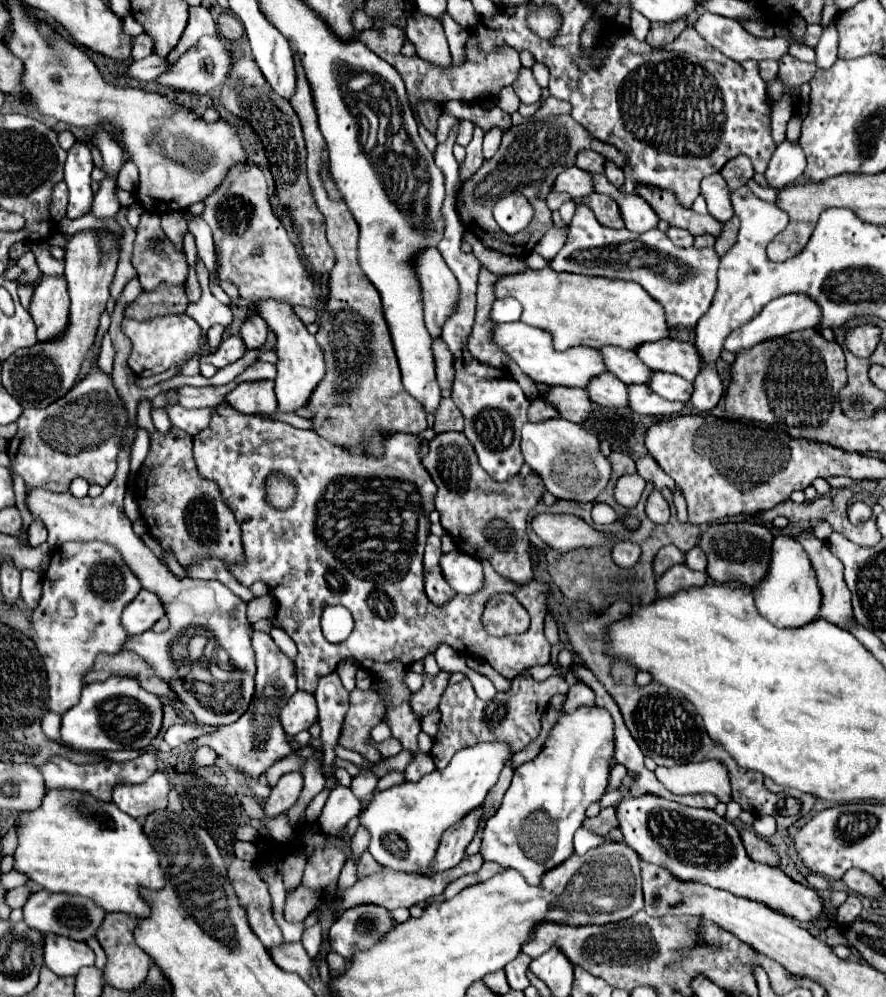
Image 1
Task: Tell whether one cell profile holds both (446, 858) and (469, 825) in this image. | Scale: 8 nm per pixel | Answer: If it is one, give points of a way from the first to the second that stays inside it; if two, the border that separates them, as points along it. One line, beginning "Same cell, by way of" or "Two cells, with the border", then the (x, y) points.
Same cell, by way of (452, 839)

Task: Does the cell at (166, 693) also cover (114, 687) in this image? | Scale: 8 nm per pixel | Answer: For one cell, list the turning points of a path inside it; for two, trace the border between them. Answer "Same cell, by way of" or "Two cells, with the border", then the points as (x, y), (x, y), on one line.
Two cells, with the border (84, 685), (91, 682), (102, 682), (103, 680), (108, 680), (111, 676), (128, 676), (138, 680), (145, 690), (162, 698), (164, 702)

